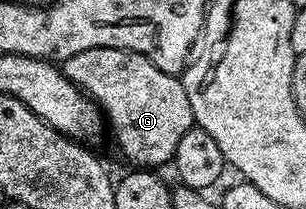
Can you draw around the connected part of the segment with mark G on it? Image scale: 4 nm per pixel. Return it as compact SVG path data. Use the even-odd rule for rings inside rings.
M108 46L89 48L61 64L64 76L94 100L125 157L139 168L163 168L174 159L177 144L195 121L182 81L161 72L145 56Z

